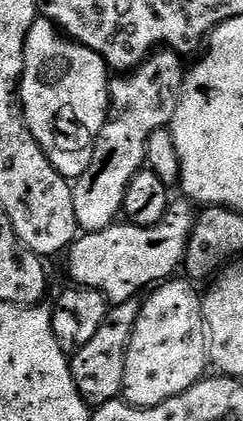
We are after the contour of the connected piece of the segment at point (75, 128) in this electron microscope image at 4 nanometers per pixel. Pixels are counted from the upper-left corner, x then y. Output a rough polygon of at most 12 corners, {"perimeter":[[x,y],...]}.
{"perimeter":[[35,19],[19,103],[66,180],[109,119],[106,60]]}

